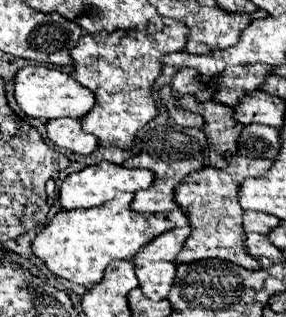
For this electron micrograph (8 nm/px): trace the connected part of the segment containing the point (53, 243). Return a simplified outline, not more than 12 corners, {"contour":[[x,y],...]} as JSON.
{"contour":[[133,194],[57,212],[35,256],[93,288],[113,260],[189,224],[181,210],[139,214]]}

